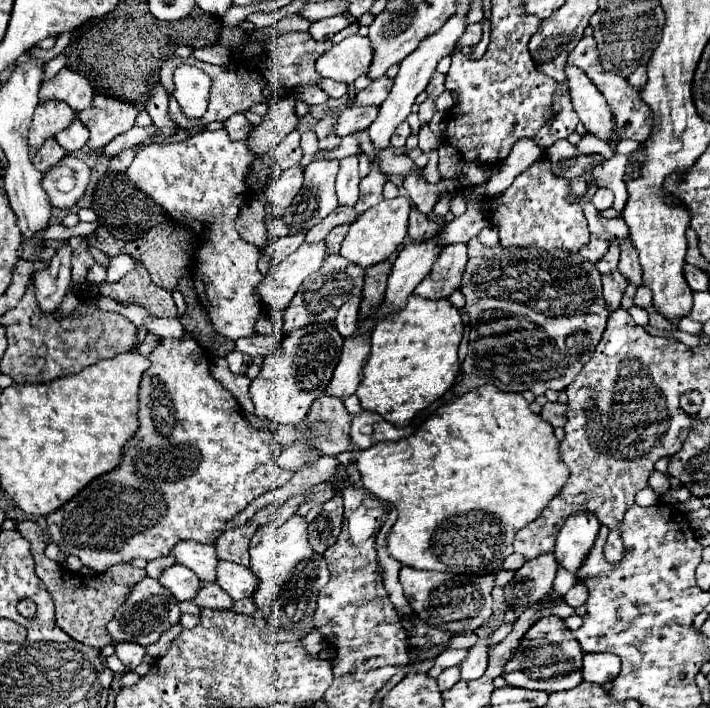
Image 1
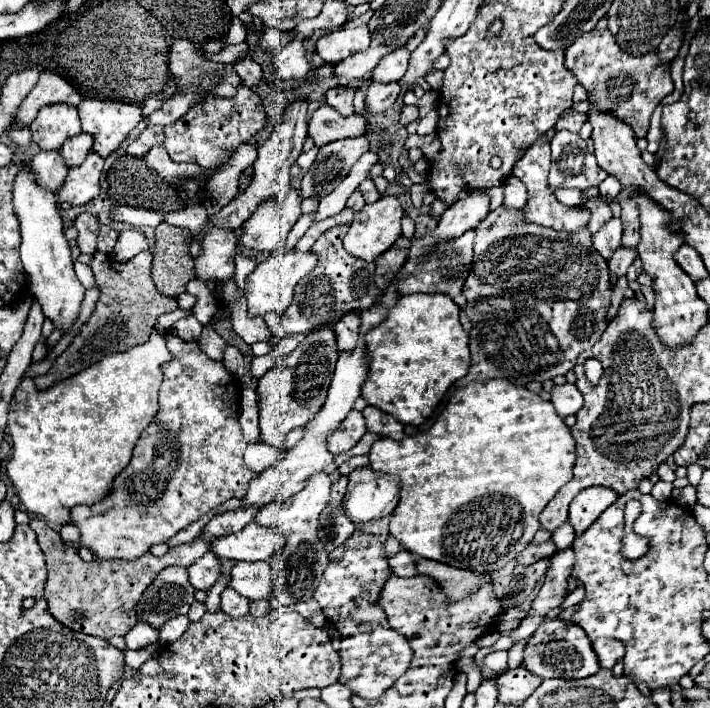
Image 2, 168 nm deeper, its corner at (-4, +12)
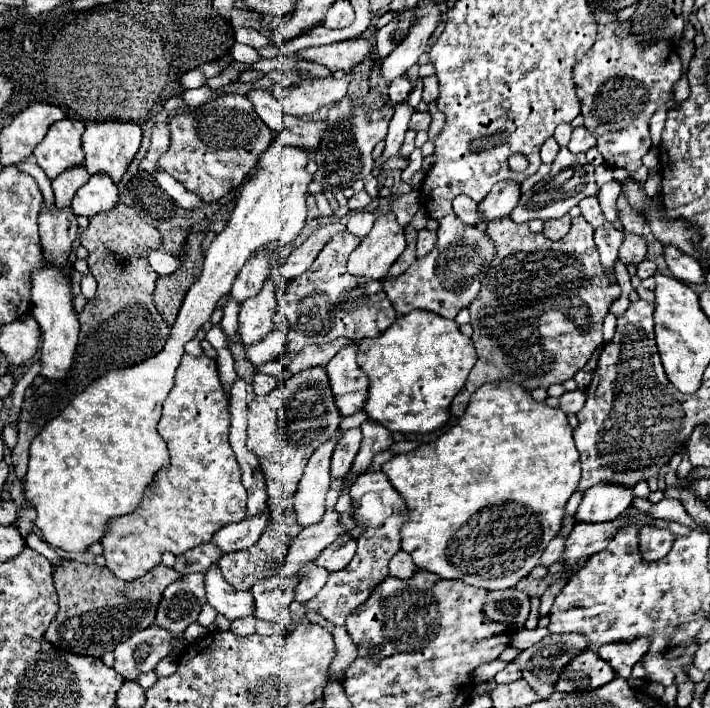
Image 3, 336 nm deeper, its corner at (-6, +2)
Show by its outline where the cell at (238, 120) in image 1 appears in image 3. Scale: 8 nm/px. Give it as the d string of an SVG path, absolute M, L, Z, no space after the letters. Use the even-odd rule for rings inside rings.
M238 94L218 96L212 100L212 106L194 114L176 114L168 126L170 148L164 156L160 156L158 166L180 180L188 190L196 192L206 204L224 198L232 188L242 184L242 180L256 168L262 152L274 140L272 130L260 122L252 102ZM204 128L212 134L212 146L204 140Z

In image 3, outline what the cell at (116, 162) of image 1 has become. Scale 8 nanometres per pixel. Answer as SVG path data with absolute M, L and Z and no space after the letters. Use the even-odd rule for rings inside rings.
M154 124L152 128L152 142L150 142L150 150L146 152L146 156L140 162L140 170L154 170L158 158L168 150L170 146L170 138L168 138L168 124Z

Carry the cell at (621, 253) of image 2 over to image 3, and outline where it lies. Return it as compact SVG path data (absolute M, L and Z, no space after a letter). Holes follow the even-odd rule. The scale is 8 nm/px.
M628 234L620 246L620 252L618 252L618 258L624 266L628 264L640 264L644 258L646 258L646 238L640 238L636 234Z

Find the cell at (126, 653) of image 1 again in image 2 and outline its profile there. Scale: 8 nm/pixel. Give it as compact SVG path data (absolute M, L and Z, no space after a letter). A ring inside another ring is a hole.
M138 622L126 636L124 636L124 642L126 642L126 648L124 650L140 650L140 648L146 648L150 644L154 644L158 640L158 628L152 628L144 622Z

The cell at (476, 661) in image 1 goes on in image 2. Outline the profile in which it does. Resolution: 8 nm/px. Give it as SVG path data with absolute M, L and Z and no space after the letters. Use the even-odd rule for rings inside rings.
M490 652L490 654L486 654L486 658L484 658L486 666L492 668L492 670L496 670L496 672L504 672L504 670L508 668L506 660L508 660L508 654L506 654L506 652Z

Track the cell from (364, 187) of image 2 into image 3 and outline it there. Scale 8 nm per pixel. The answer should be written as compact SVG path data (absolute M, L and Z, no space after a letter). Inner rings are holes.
M360 190L360 192L356 192L356 194L348 200L348 208L350 208L352 212L358 212L358 210L364 210L370 202L372 202L372 198L368 196L368 192L366 192L366 190Z

